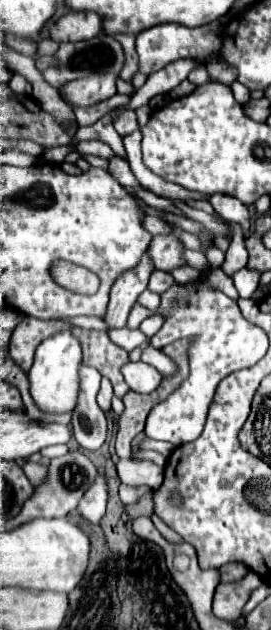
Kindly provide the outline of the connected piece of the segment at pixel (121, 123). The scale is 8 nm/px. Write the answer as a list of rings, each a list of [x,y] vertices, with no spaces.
[[[123,112],[123,114],[117,116],[117,120],[115,120],[115,130],[117,130],[121,136],[127,136],[127,134],[135,132],[137,128],[139,128],[139,124],[137,124],[137,122],[133,124],[131,112]]]

